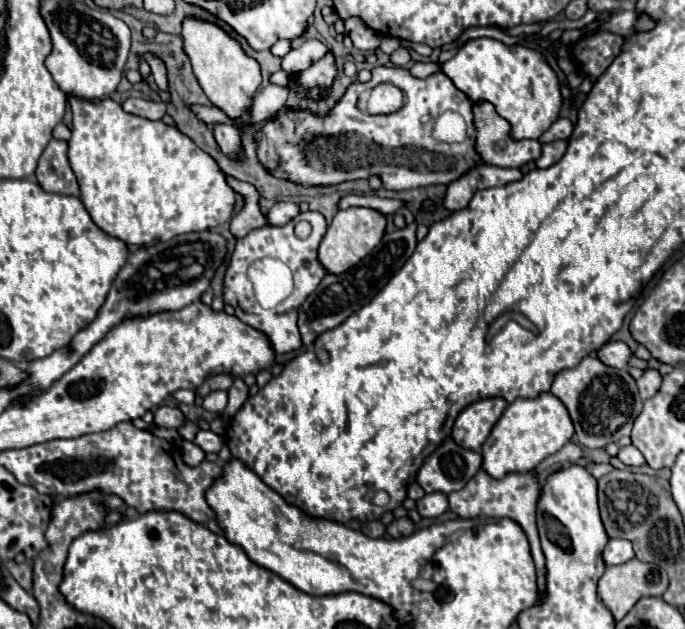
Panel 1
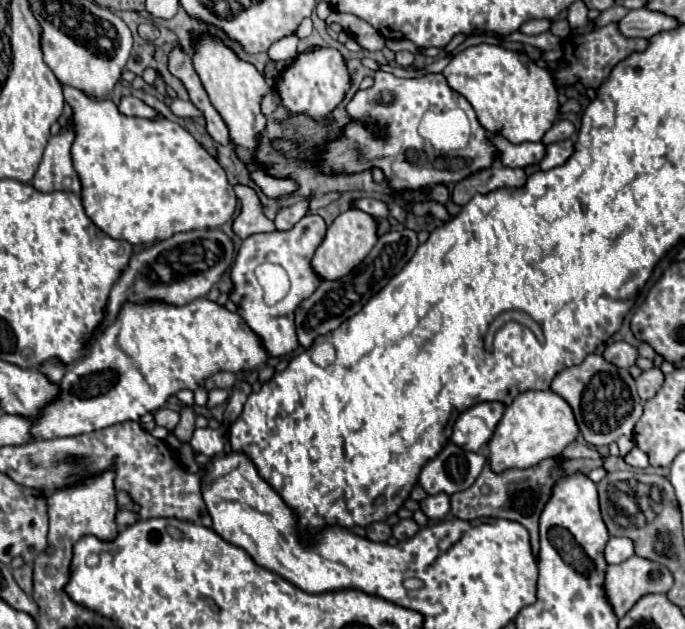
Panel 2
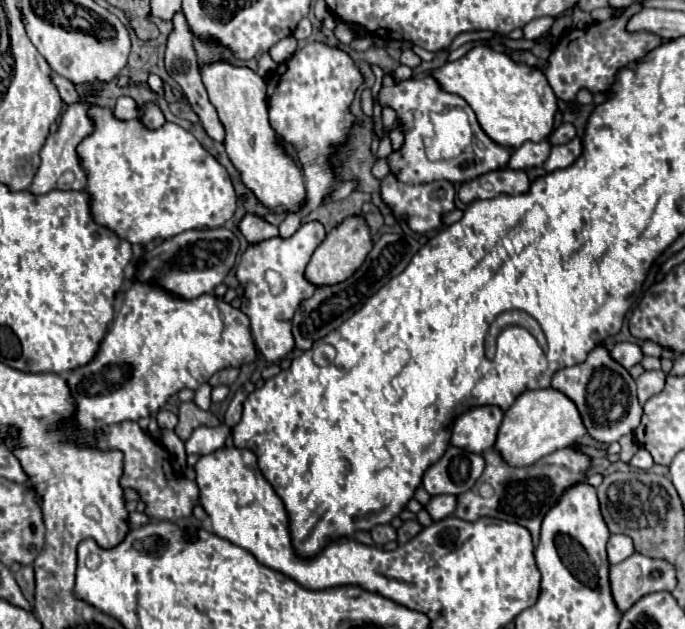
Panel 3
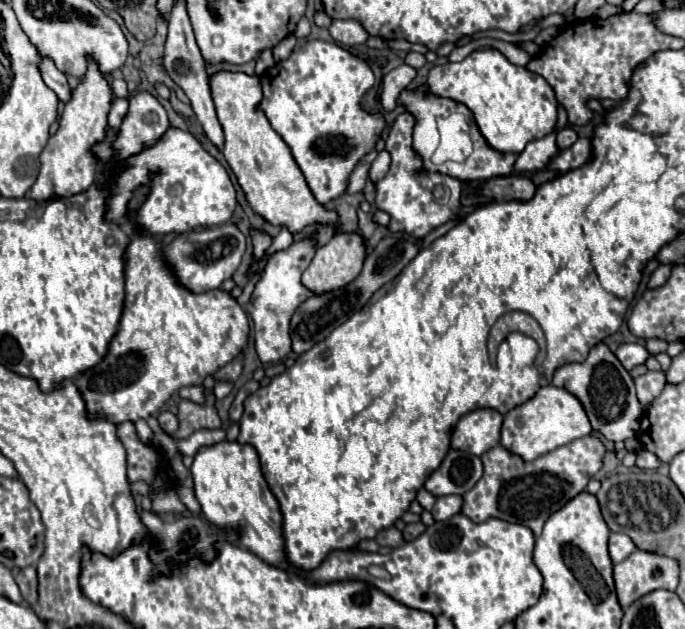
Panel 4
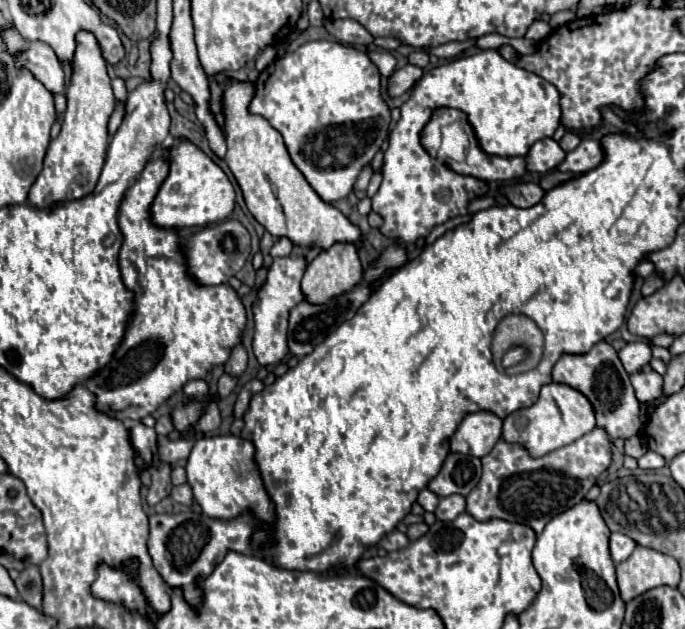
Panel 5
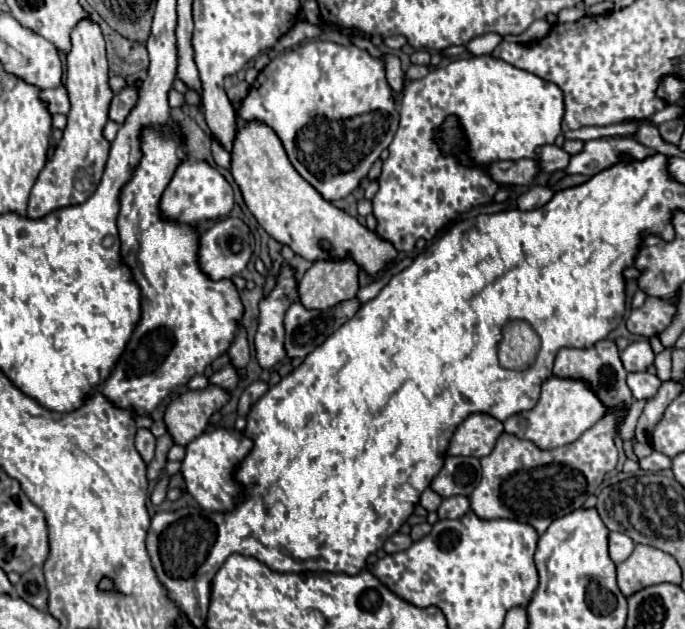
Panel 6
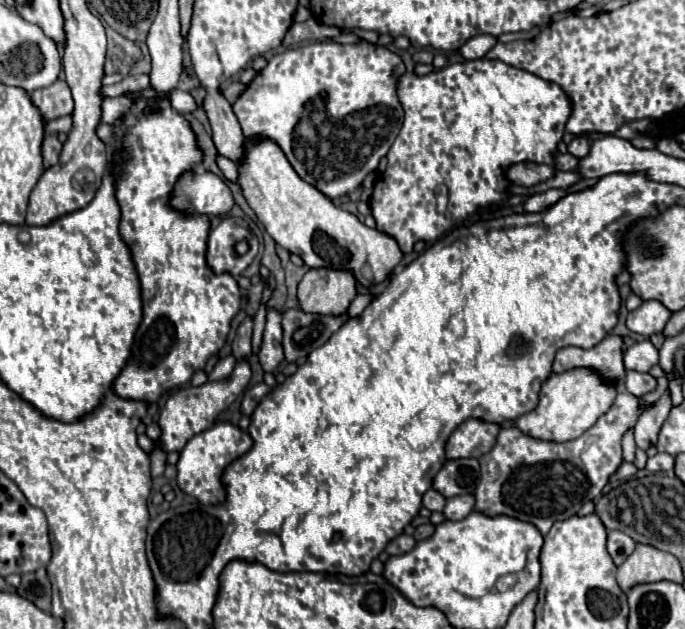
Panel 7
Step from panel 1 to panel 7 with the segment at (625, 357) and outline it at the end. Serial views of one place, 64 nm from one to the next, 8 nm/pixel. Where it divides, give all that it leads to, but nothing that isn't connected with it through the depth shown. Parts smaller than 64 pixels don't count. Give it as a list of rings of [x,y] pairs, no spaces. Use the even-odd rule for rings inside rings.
[[[650,340],[636,342],[624,352],[624,366],[626,370],[648,372],[654,364],[658,364],[658,350],[652,346]]]

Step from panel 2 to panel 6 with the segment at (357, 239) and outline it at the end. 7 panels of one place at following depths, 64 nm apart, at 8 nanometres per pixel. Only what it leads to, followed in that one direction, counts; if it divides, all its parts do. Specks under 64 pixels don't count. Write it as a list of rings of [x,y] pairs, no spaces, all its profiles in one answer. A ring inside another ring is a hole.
[[[344,258],[344,260],[316,260],[308,272],[302,276],[300,286],[298,286],[298,294],[300,294],[300,302],[306,308],[316,308],[316,310],[324,310],[334,306],[336,302],[354,298],[358,294],[358,264],[352,258]]]

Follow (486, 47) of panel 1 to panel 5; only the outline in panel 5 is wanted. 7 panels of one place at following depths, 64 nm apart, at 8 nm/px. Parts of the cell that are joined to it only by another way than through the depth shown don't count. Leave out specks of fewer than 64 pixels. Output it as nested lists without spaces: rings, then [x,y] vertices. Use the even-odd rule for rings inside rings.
[[[482,50],[478,54],[464,56],[456,62],[442,64],[442,66],[428,70],[424,74],[424,78],[418,80],[410,100],[400,108],[400,120],[398,120],[396,128],[390,132],[388,150],[384,152],[384,166],[382,166],[384,178],[382,178],[378,192],[372,198],[372,210],[384,218],[380,232],[392,240],[398,240],[402,246],[408,246],[408,244],[416,242],[418,238],[426,238],[434,226],[444,224],[446,220],[450,220],[458,214],[466,214],[468,202],[476,196],[486,194],[486,190],[488,190],[484,182],[456,174],[456,172],[448,170],[444,164],[434,162],[428,156],[428,152],[420,146],[420,130],[432,116],[434,108],[452,106],[452,108],[464,110],[470,118],[470,124],[472,124],[476,138],[484,152],[496,154],[496,156],[520,156],[520,154],[524,156],[528,152],[528,146],[532,146],[532,142],[552,136],[554,130],[558,128],[558,124],[560,124],[558,98],[560,98],[558,90],[550,82],[504,60],[498,54],[498,50]]]

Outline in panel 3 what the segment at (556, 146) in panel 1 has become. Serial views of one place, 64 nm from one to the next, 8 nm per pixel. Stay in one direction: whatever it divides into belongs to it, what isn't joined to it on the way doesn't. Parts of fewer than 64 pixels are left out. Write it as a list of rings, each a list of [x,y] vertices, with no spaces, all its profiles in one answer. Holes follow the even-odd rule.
[[[574,138],[566,144],[560,144],[560,146],[552,146],[550,156],[544,162],[544,170],[552,172],[552,170],[558,170],[558,168],[568,168],[580,156],[580,150],[582,150],[580,138]]]

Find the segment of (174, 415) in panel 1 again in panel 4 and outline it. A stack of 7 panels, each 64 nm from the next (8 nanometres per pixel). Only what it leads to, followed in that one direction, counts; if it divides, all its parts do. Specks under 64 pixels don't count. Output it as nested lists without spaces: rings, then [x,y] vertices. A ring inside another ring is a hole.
[[[162,412],[158,416],[158,422],[162,426],[162,430],[166,430],[168,434],[172,434],[176,428],[178,428],[178,418],[172,414],[172,412]]]

